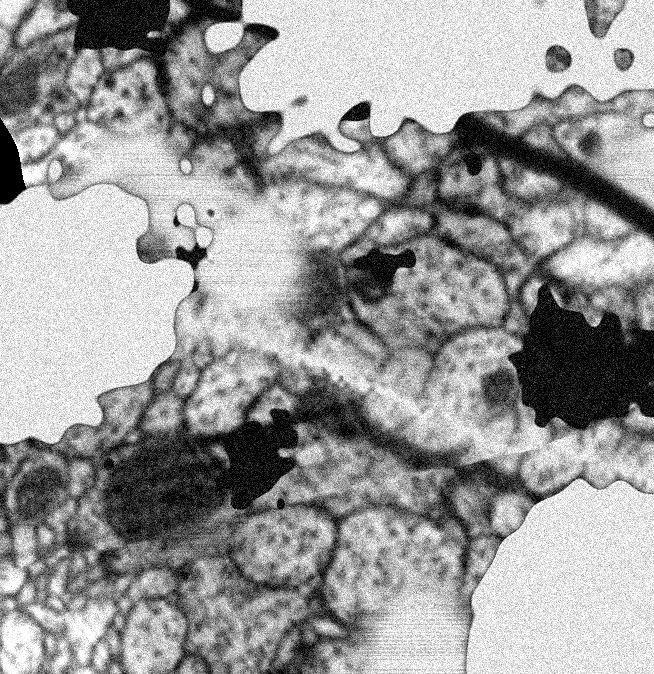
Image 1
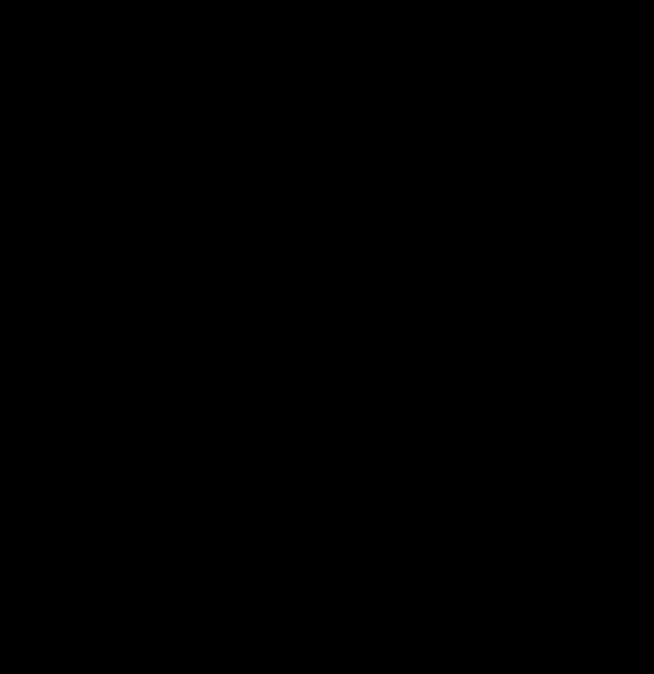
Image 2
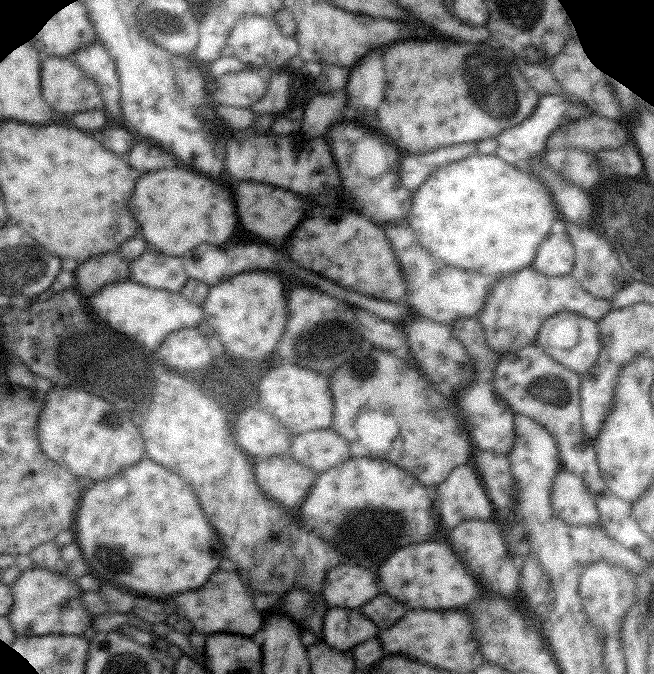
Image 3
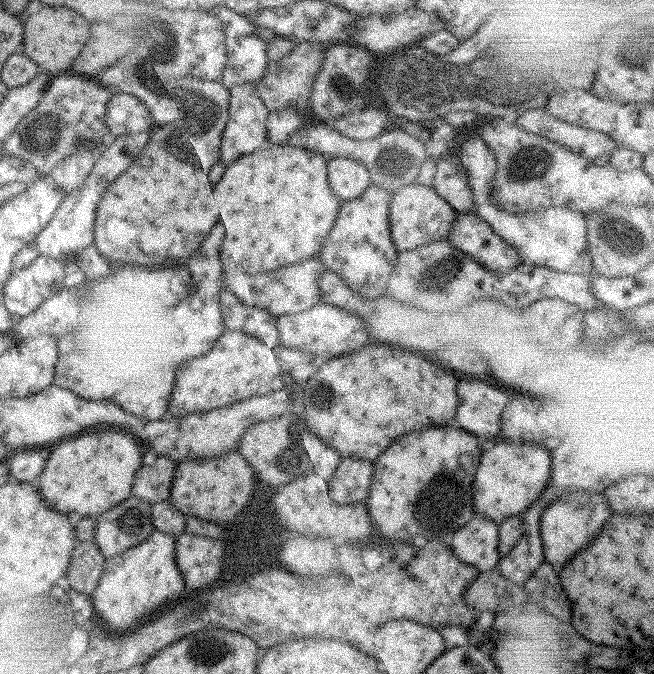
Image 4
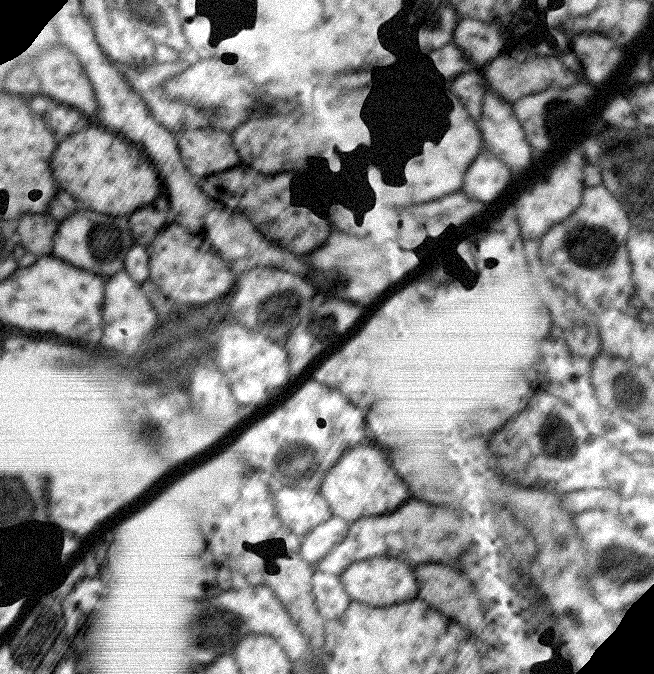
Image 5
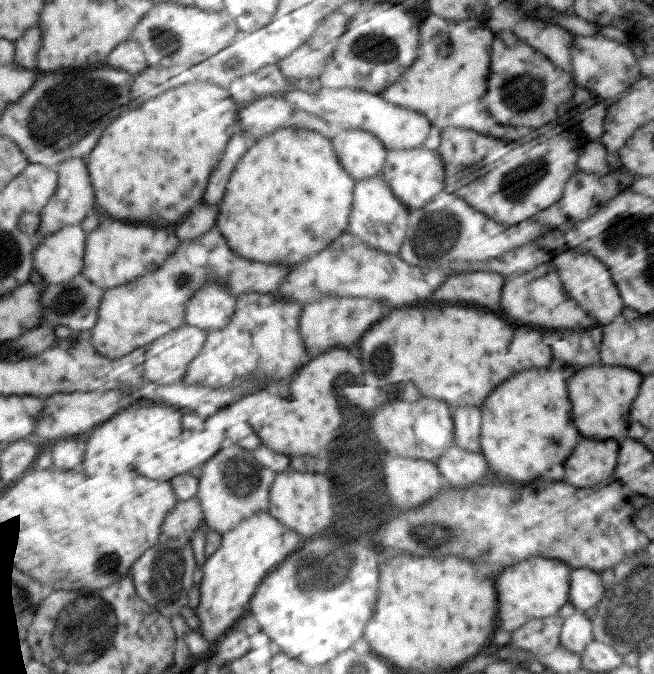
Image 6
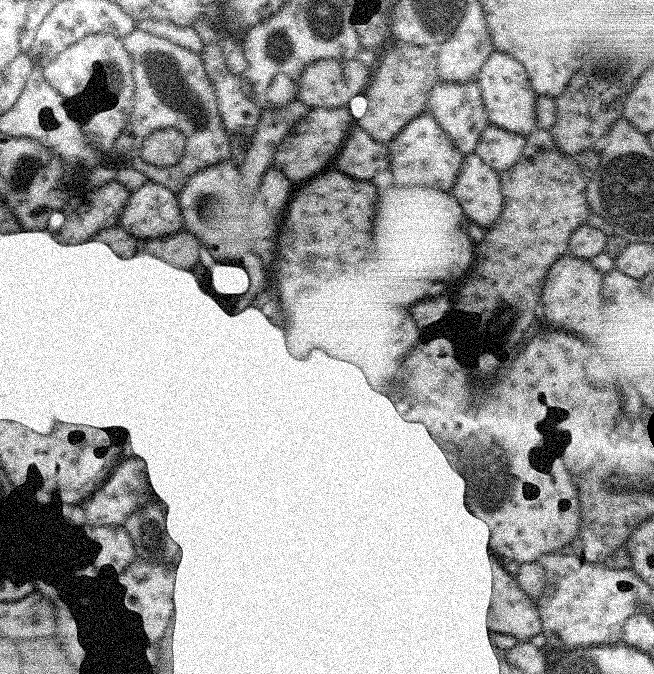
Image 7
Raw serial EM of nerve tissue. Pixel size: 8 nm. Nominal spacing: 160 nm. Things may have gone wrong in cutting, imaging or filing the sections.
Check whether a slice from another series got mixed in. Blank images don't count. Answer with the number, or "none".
none

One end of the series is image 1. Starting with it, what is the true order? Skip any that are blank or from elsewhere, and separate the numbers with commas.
1, 3, 4, 5, 6, 7

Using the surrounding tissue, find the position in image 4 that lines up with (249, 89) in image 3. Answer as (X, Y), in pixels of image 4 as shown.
(48, 333)

